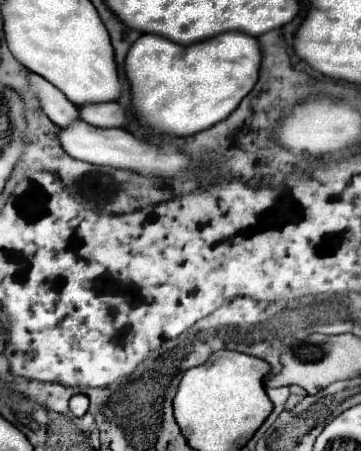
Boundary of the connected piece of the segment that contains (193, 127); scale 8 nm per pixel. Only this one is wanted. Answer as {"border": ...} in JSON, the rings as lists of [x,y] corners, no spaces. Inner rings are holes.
{"border":[[[228,31],[224,35],[218,35],[188,47],[178,45],[160,35],[144,33],[128,51],[126,77],[132,87],[132,101],[134,101],[134,109],[140,123],[156,133],[186,137],[186,135],[204,131],[216,125],[218,121],[226,119],[256,85],[260,63],[262,63],[260,41],[240,31]]]}

